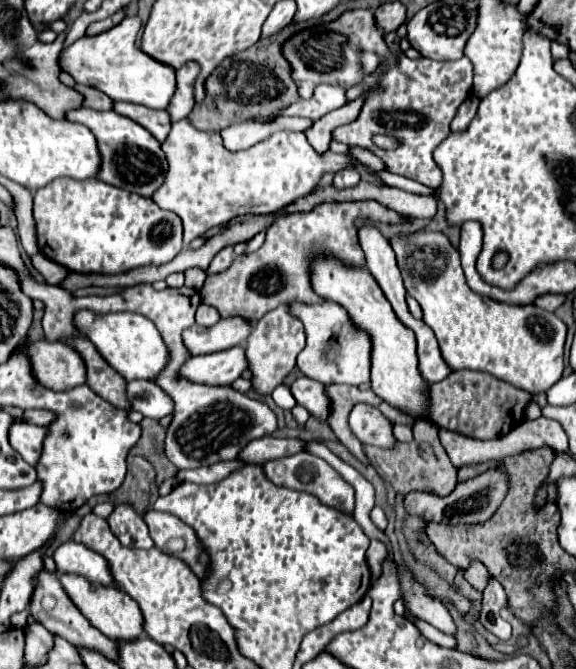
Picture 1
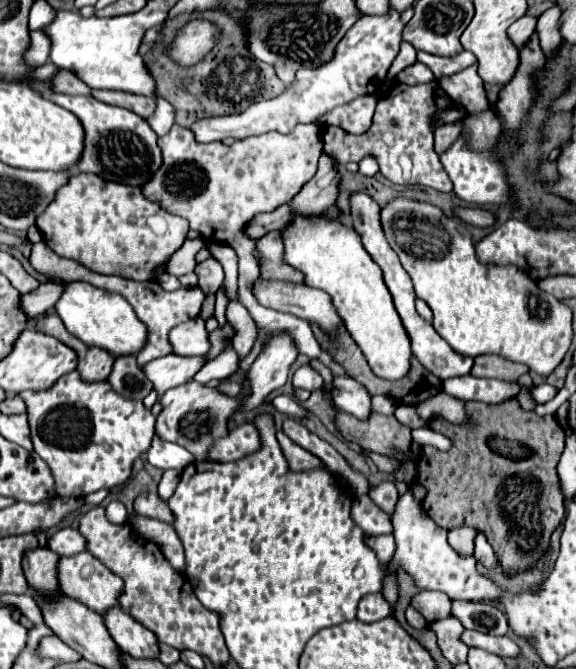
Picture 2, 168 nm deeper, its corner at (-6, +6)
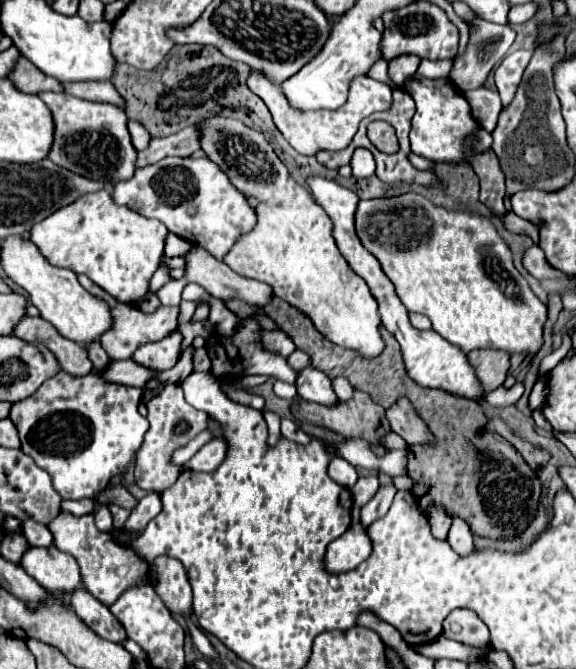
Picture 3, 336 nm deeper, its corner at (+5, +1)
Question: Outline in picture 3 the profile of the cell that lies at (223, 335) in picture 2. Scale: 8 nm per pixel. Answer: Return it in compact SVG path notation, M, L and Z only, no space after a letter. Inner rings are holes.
M191 344L191 346L181 354L179 362L177 362L173 368L169 368L169 370L159 372L157 378L159 378L163 384L179 384L179 382L183 382L183 380L193 372L193 354L195 354L195 348L193 348L193 344Z

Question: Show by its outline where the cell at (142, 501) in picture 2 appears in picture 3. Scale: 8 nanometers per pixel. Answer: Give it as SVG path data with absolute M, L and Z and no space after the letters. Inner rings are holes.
M121 484L99 492L99 494L95 496L95 500L99 500L99 504L115 502L115 504L119 504L121 508L125 508L125 510L129 510L129 512L131 512L131 510L137 506L137 502L139 502L139 500L137 500L135 496L131 496L131 494L125 490L125 486L121 486Z

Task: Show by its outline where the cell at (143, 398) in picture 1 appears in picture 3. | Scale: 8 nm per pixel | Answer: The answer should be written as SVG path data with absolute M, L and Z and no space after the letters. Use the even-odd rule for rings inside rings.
M91 342L91 344L89 344L89 346L85 346L85 348L87 348L87 352L89 352L89 358L91 358L91 362L93 362L95 372L97 372L97 374L101 374L103 366L109 366L111 358L105 354L105 350L101 348L101 344L99 344L99 342Z

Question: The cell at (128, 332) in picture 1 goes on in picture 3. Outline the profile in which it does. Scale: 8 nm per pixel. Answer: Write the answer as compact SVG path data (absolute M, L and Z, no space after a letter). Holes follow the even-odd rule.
M9 236L1 244L1 264L7 276L23 286L29 294L33 306L39 308L41 318L51 322L57 332L77 344L99 342L101 334L105 334L113 326L113 316L107 302L91 296L75 278L75 272L51 266L45 262L41 252L31 240L23 240L21 236Z

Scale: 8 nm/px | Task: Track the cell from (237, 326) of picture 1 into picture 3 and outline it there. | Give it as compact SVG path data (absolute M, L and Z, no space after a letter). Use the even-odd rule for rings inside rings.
M175 330L173 334L165 336L159 342L141 346L133 354L133 360L139 362L141 366L149 366L155 372L163 372L177 364L177 358L181 356L181 342L183 342L183 334Z

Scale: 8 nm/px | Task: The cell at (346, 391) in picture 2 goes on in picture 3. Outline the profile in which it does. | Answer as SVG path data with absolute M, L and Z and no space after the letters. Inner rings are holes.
M309 366L299 372L297 378L297 394L307 402L315 402L321 406L337 406L337 394L333 390L331 380L325 372Z

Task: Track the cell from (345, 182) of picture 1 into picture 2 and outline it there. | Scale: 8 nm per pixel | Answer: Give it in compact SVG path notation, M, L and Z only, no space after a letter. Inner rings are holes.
M364 157L360 163L360 173L362 175L376 175L378 171L380 171L380 167L378 167L378 161L374 161L374 157Z

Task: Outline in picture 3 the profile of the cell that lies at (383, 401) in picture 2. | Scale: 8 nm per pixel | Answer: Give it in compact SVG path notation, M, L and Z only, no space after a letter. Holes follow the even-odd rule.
M335 378L335 380L333 380L333 390L337 392L337 398L339 398L341 402L347 402L347 400L353 398L353 394L355 394L355 388L353 388L345 378Z

